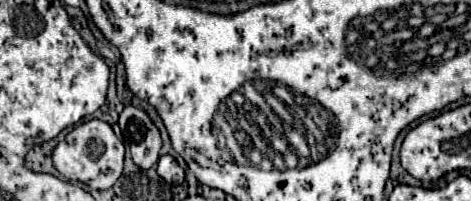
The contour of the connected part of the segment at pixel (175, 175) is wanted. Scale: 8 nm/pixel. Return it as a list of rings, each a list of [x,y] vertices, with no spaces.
[[[163,155],[157,163],[157,173],[163,181],[171,185],[181,185],[185,179],[185,171],[179,167],[179,163],[171,155]]]

